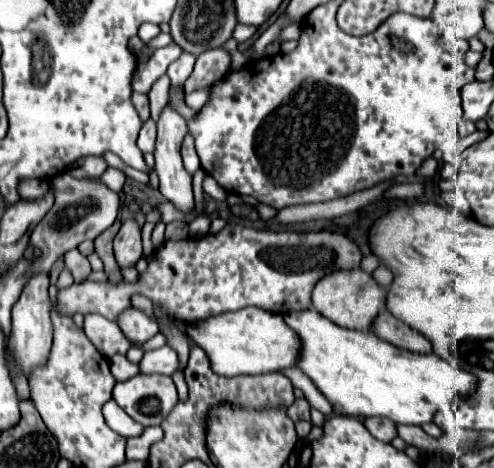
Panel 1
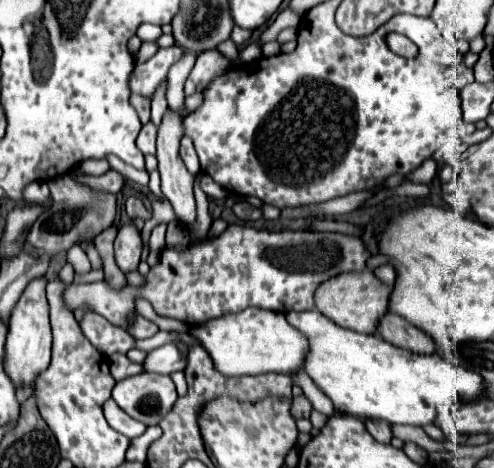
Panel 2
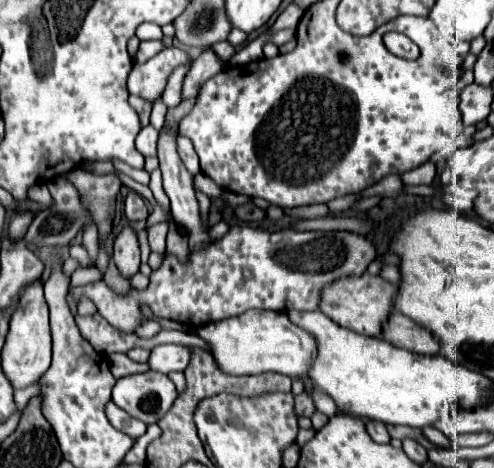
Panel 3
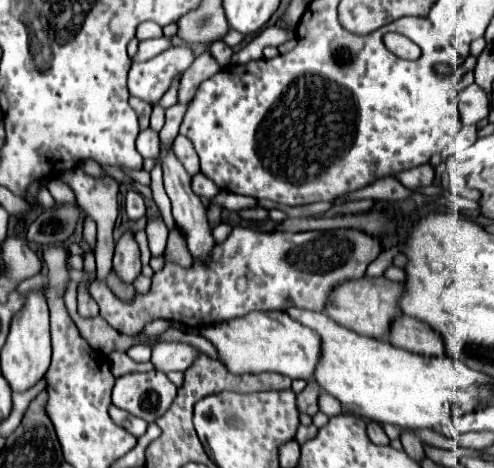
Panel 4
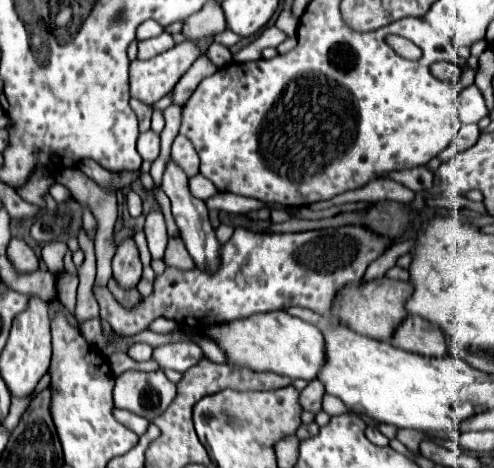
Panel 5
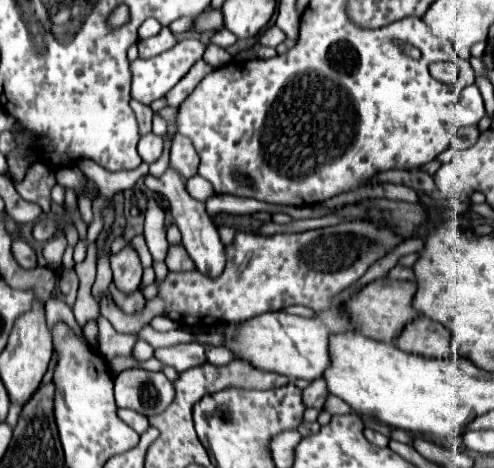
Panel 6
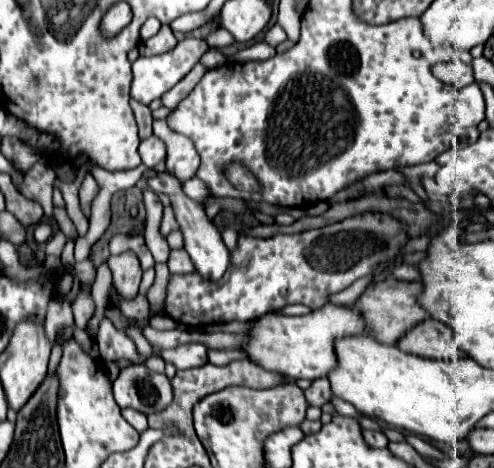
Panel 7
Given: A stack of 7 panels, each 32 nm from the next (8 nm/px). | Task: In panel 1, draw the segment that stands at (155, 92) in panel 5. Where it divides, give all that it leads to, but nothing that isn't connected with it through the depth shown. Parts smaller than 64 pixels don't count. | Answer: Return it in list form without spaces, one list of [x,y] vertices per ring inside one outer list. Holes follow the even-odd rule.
[[[176,44],[158,48],[146,64],[142,64],[142,66],[136,68],[134,78],[132,78],[132,90],[134,90],[134,92],[144,92],[144,94],[148,94],[150,88],[152,88],[152,84],[154,84],[162,74],[166,74],[166,68],[170,66],[170,62],[174,62],[180,54],[182,54],[182,50],[180,50]]]

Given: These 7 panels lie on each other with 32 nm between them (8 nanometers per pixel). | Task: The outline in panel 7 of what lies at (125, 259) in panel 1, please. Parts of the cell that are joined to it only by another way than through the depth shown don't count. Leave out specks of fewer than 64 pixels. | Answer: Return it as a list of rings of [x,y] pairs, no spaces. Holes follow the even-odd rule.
[[[126,250],[118,256],[110,256],[108,266],[114,274],[114,288],[124,298],[136,296],[140,280],[142,280],[142,268],[140,268],[138,256],[132,250]]]

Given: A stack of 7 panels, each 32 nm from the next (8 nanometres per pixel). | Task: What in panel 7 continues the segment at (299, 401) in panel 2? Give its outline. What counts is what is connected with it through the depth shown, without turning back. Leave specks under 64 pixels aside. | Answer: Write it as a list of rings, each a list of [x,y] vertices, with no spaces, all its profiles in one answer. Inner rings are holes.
[[[318,378],[310,384],[310,388],[304,390],[304,396],[306,396],[306,402],[308,406],[324,406],[330,398],[332,398],[332,390],[330,390],[330,384],[328,384],[328,378]]]

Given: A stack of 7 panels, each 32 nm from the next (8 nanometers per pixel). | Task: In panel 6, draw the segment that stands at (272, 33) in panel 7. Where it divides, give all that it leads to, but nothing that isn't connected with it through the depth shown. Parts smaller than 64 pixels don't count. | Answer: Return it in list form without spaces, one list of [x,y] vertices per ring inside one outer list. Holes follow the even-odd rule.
[[[272,26],[272,28],[268,28],[262,36],[260,36],[260,40],[258,40],[258,44],[260,46],[272,46],[272,48],[276,48],[280,42],[284,42],[284,32],[278,28],[278,26]]]

